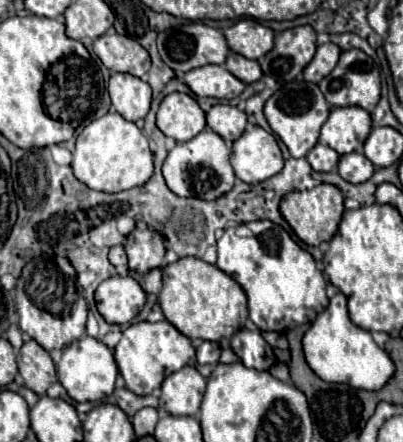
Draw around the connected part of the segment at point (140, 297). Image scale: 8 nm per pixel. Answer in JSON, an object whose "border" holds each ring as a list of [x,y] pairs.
{"border":[[[111,276],[95,290],[95,304],[109,324],[125,324],[143,310],[145,292],[131,276]]]}

